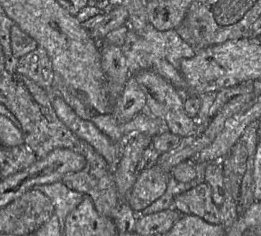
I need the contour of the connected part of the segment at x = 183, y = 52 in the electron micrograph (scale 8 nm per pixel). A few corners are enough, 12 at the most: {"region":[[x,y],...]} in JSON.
{"region":[[129,26],[121,50],[129,75],[157,59],[179,71],[196,50],[175,29]]}

